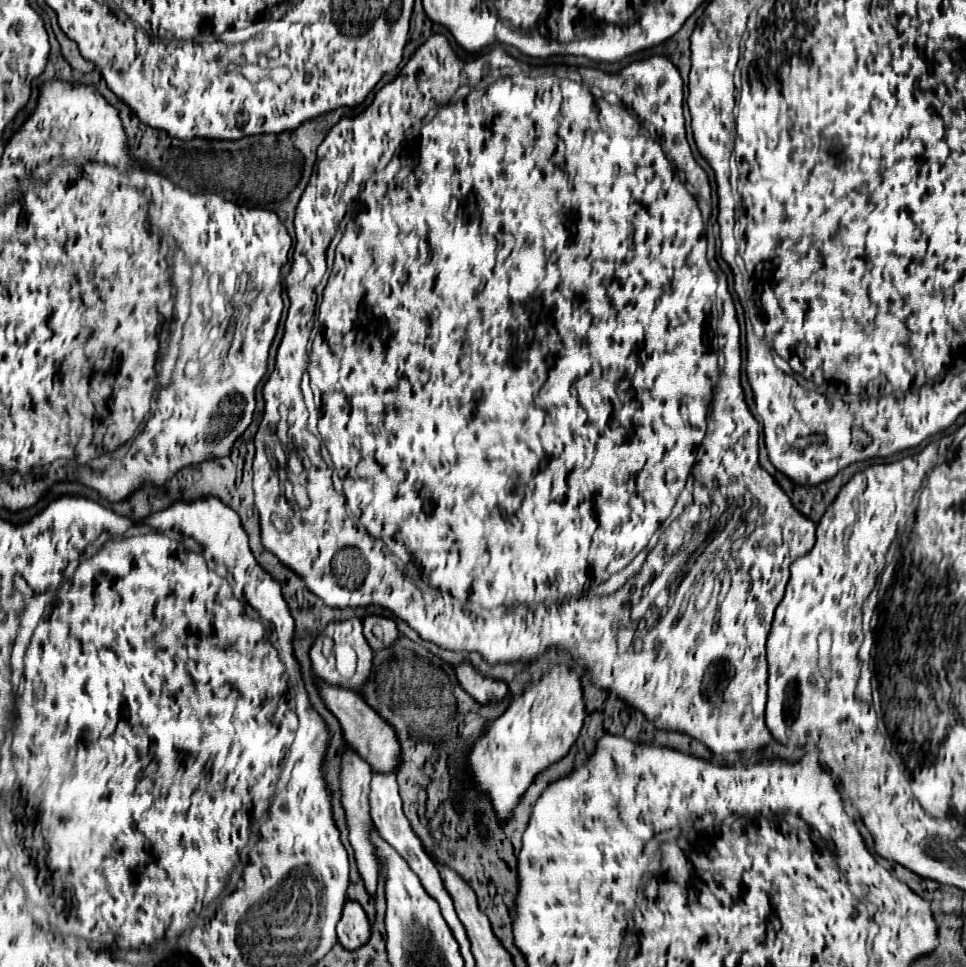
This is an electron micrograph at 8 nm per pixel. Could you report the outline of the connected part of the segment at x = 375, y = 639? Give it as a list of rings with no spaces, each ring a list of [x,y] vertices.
[[[368,616],[362,620],[364,624],[364,638],[372,650],[382,650],[398,638],[398,628],[394,620],[384,616]]]

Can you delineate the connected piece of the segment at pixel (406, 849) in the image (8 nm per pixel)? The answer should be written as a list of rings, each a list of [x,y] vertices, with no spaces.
[[[372,772],[372,782],[370,782],[370,816],[374,820],[374,828],[376,832],[408,862],[410,870],[414,870],[414,874],[418,874],[418,878],[440,878],[436,864],[432,862],[432,858],[424,852],[424,846],[420,842],[420,838],[414,834],[408,818],[402,812],[402,798],[398,794],[398,784],[394,774],[382,774],[382,772]]]

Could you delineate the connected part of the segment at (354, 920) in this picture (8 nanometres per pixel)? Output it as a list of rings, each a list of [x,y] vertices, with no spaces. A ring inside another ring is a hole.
[[[348,902],[342,910],[342,918],[336,926],[338,942],[346,950],[356,950],[370,938],[370,922],[358,902]]]

